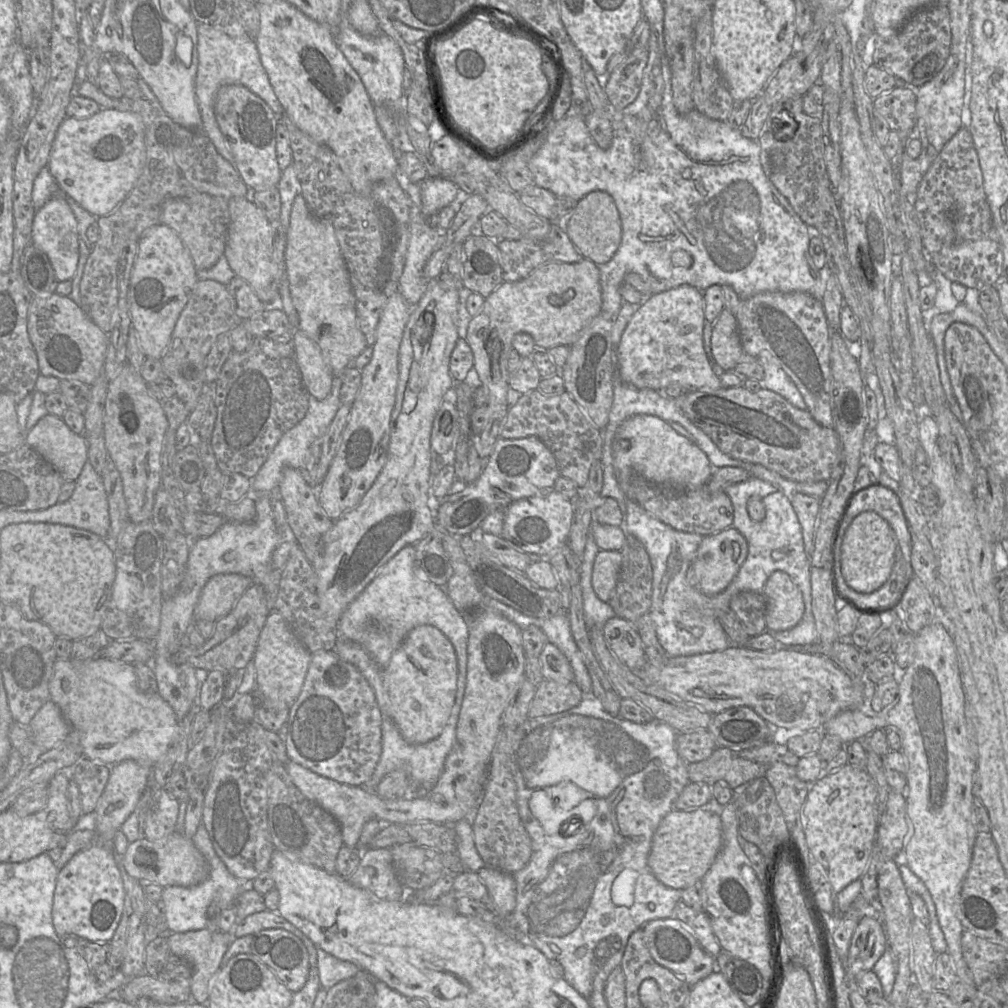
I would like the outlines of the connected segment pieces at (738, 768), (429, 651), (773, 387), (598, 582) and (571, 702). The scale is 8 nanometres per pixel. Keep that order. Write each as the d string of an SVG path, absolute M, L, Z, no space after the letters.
M767 741L763 745L744 750L718 747L707 759L689 763L687 770L690 782L706 783L712 786L717 781L724 780L730 788L735 789L752 779L765 776L768 769L776 762L784 762L795 767L799 760L800 758L793 754L786 744L781 745L773 741Z
M434 626L410 630L385 667L389 714L408 743L424 744L442 733L455 702L457 678L457 657L450 640Z
M767 353L766 355L759 354L757 359L764 370L764 377L759 382L760 387L781 395L799 409L806 409L805 401L796 385L774 358Z
M600 550L592 570L592 586L598 598L608 602L612 597L622 563L620 551Z
M543 679L537 686L528 718L553 715L577 706L583 694L576 683L561 684Z

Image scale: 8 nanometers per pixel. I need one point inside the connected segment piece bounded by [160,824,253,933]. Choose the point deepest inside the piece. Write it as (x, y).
(185, 908)

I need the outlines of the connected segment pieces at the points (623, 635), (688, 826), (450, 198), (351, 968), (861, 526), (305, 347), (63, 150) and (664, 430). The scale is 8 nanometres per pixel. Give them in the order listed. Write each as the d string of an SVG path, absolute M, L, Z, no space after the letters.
M617 616L603 626L603 636L610 651L631 671L637 671L647 663L641 637L628 620Z
M716 803L709 808L673 808L660 821L651 842L648 866L665 886L684 890L702 881L723 845L723 828Z
M428 177L421 184L422 212L426 218L454 203L463 202L460 188L450 178Z
M317 949L317 952L320 988L330 989L340 981L358 975L362 970L355 963L340 960L321 949Z
M876 512L860 513L848 526L841 546L841 571L846 584L859 593L875 592L891 575L896 552L896 536L889 523Z
M301 330L295 331L293 342L296 361L308 394L318 400L325 399L331 391L334 373L320 347Z
M101 108L87 118L64 118L51 147L48 169L61 192L97 219L112 213L129 195L144 166L145 148L145 126L137 114Z
M636 415L625 420L616 430L612 455L619 485L622 478L635 473L656 485L695 490L705 487L715 470L694 442L678 434L670 423L652 415Z

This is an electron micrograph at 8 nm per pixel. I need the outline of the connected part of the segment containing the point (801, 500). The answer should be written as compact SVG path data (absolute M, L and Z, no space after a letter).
M796 493L790 497L790 502L801 526L804 549L810 557L814 550L820 500L812 496Z

